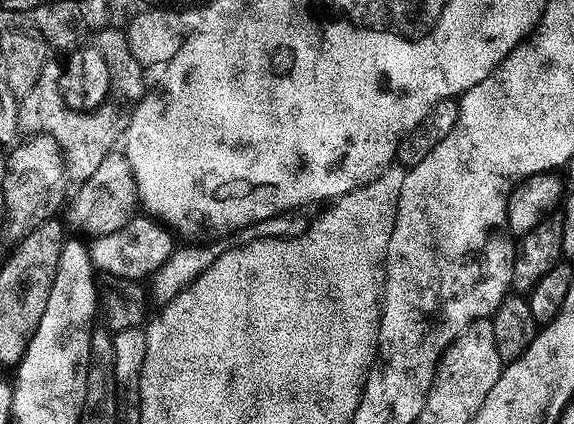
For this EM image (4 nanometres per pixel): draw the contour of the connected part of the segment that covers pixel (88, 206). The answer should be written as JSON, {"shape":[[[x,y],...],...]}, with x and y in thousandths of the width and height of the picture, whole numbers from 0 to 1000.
{"shape":[[[197,361],[157,408],[157,417],[146,432],[131,443],[132,462],[124,462],[115,488],[118,517],[115,526],[146,559],[166,559],[178,552],[197,550],[202,540],[211,540],[220,531],[240,498],[240,472],[237,465],[237,429],[230,415],[220,370],[213,361]]]}

